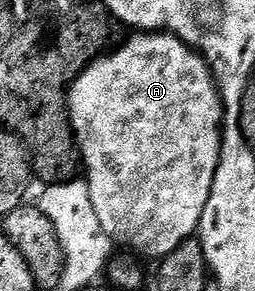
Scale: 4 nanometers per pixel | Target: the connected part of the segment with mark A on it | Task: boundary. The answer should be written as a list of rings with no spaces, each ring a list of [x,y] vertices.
[[[137,31],[132,36],[130,41],[123,42],[114,53],[106,52],[96,61],[85,66],[85,70],[73,81],[73,85],[69,88],[69,122],[73,125],[73,136],[77,138],[77,148],[81,151],[83,173],[91,191],[91,203],[95,206],[95,215],[99,215],[99,223],[103,226],[103,231],[107,231],[114,246],[126,245],[129,248],[126,250],[142,258],[160,259],[171,255],[175,247],[190,240],[199,227],[203,217],[203,207],[207,207],[207,199],[211,197],[211,183],[215,183],[215,171],[219,167],[221,158],[224,105],[221,102],[221,93],[214,86],[213,72],[209,70],[205,58],[196,49],[189,48],[168,31],[156,33]]]

